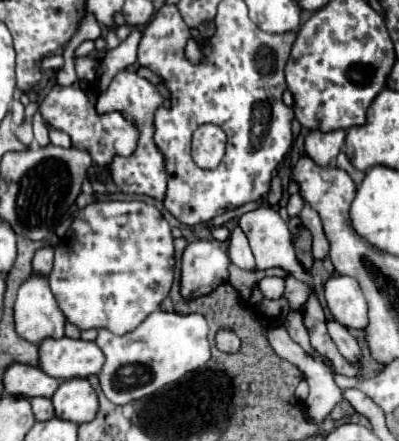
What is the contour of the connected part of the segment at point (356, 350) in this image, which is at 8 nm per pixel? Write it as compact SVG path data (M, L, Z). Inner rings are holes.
M332 319L326 321L326 329L328 329L328 335L332 337L334 345L338 347L340 355L354 365L356 359L360 359L360 355L362 355L358 343L354 339L354 335L344 325L338 325L338 321L332 321Z

